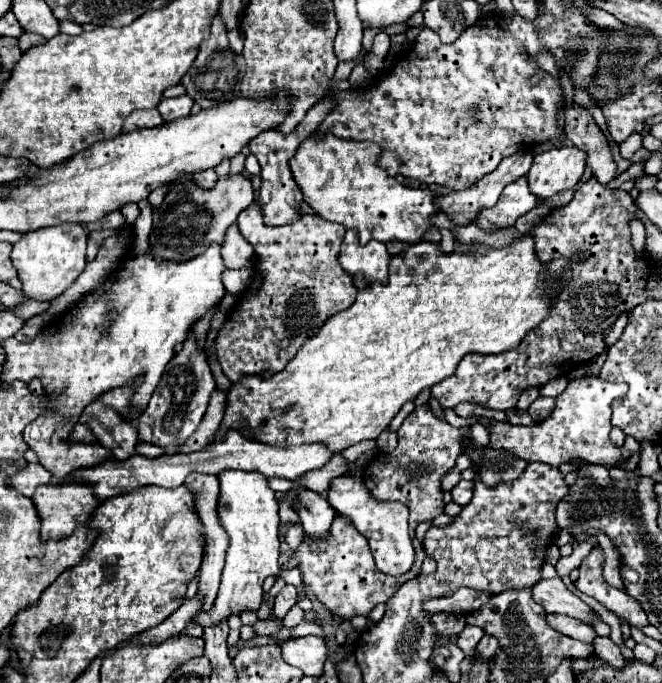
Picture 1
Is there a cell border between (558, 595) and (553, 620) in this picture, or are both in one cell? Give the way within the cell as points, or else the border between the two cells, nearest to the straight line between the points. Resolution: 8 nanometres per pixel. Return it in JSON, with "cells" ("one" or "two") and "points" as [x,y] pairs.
{"cells":"two","points":[[547,614],[564,614],[568,617],[573,617],[578,621],[582,621],[582,623],[586,623],[586,625],[591,625],[597,636]]}

